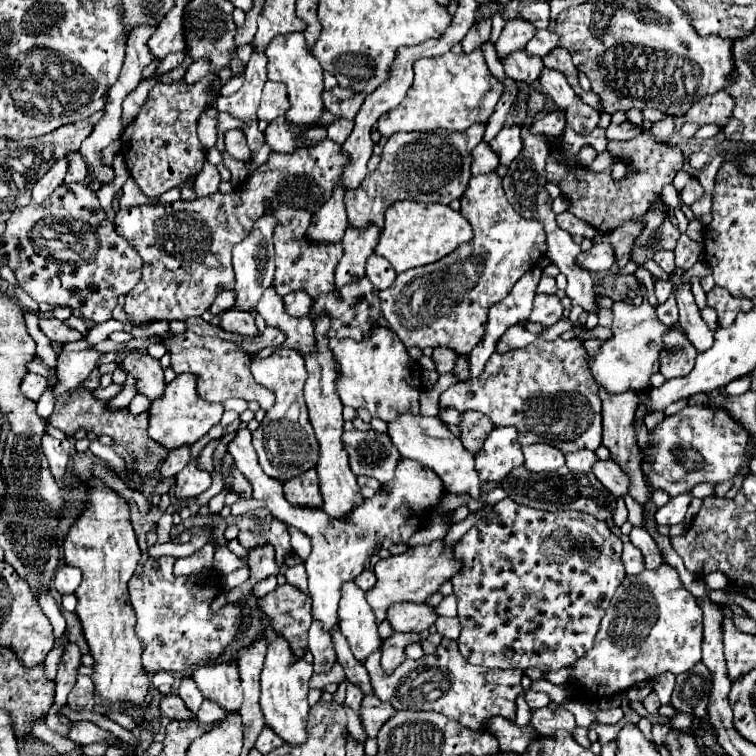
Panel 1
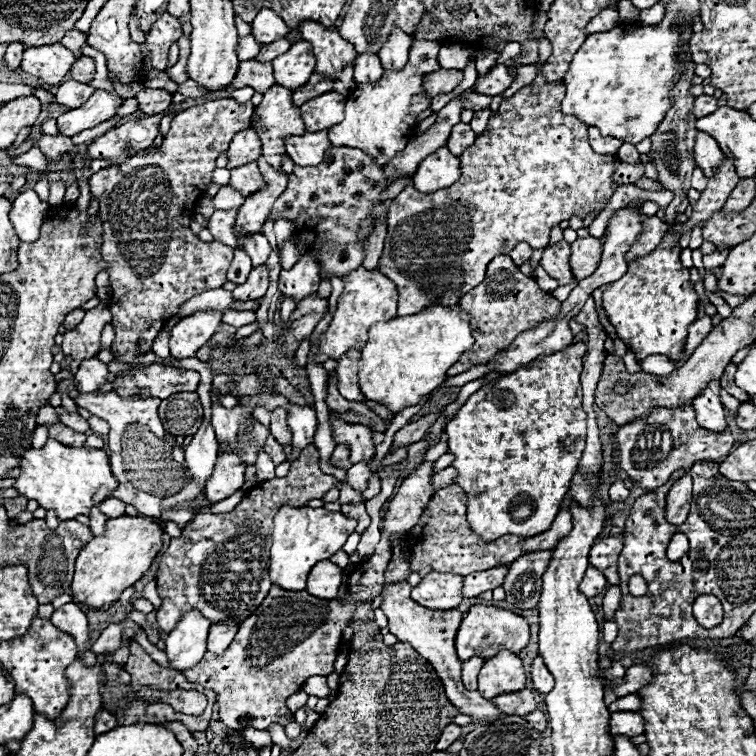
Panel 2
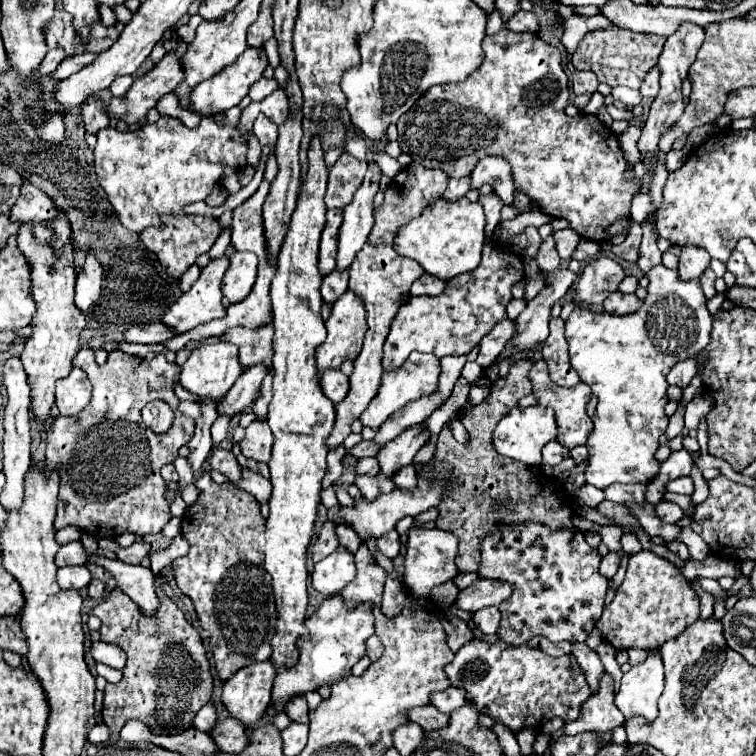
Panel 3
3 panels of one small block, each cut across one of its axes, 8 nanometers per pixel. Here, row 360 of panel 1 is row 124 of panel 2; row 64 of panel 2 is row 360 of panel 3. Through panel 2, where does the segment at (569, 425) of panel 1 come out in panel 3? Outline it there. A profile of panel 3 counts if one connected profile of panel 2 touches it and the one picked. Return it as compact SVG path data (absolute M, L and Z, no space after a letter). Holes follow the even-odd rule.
M538 360L532 364L530 374L528 374L530 382L532 382L532 394L536 396L538 406L552 406L554 416L556 416L556 426L558 426L558 434L556 440L566 446L566 448L574 448L580 444L586 444L590 432L592 432L592 420L586 414L586 404L590 400L590 386L586 386L584 382L572 388L560 388L556 386L550 378L548 378L548 366L544 360Z

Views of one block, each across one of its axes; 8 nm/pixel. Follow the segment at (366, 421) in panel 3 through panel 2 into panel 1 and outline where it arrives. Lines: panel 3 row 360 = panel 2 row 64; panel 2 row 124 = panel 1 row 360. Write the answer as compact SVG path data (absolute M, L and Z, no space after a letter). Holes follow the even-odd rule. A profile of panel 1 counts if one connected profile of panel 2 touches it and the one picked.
M378 326L372 330L372 336L362 342L330 338L330 350L334 350L338 370L342 370L342 378L338 378L338 396L342 398L342 404L352 408L362 406L384 422L390 422L404 412L420 412L420 366L408 356L406 346L402 346L400 338L392 330Z

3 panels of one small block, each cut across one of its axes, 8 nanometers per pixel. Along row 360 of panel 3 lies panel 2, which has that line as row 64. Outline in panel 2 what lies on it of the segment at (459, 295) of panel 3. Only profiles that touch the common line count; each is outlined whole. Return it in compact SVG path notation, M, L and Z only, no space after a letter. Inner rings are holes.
M392 30L382 50L378 50L378 58L386 70L400 70L408 62L408 52L412 46L412 36L406 36L402 30Z

